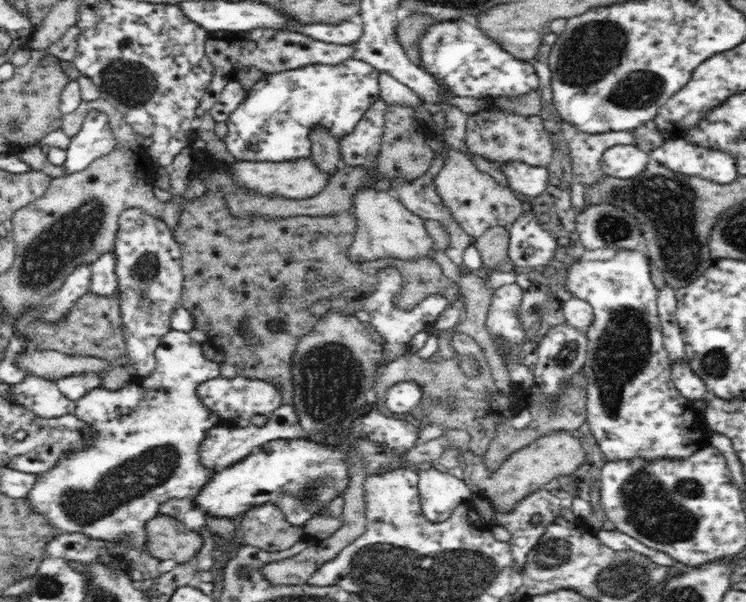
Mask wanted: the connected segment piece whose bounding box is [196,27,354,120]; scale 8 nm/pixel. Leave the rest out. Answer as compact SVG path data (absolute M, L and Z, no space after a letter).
M254 28L249 31L209 32L204 42L206 55L213 65L213 77L206 93L196 108L197 120L205 112L214 108L219 94L228 82L234 80L238 72L245 67L256 67L264 74L274 74L286 70L298 70L308 64L325 66L342 65L346 60L354 59L354 50L349 44L332 44L316 40L290 30L272 30L271 28Z

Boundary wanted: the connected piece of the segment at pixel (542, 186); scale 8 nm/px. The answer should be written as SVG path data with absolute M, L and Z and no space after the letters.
M510 161L500 164L499 169L508 181L506 188L525 197L536 198L544 193L548 186L547 167L533 167L522 162Z

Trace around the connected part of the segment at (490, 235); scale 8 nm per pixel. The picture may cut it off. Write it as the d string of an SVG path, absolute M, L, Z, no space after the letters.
M508 227L486 229L479 237L474 238L474 245L482 257L483 272L489 273L503 262L510 261Z

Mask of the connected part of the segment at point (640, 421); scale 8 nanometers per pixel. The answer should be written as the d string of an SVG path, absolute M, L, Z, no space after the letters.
M618 249L616 254L607 261L589 261L588 259L578 259L565 270L563 277L563 283L565 289L572 294L574 298L580 298L588 302L592 306L593 319L592 324L585 330L587 336L587 359L585 360L582 368L583 375L585 376L586 394L588 400L586 403L587 421L590 426L590 433L594 435L600 449L607 456L608 461L616 462L618 460L632 460L632 458L640 457L645 460L656 460L656 458L677 458L678 460L686 460L692 453L698 450L702 450L702 447L711 446L711 432L709 430L705 419L701 418L698 414L698 410L695 409L693 403L690 403L688 399L682 397L680 391L677 390L675 382L671 373L671 360L668 356L668 351L665 349L664 337L662 334L660 319L658 318L657 311L657 296L658 289L654 287L654 283L650 279L650 258L647 254L638 251L638 249Z

